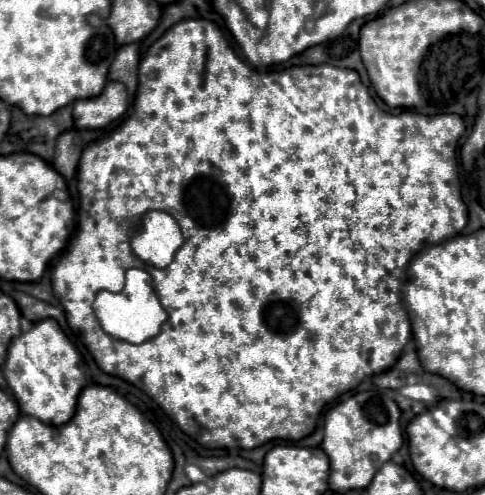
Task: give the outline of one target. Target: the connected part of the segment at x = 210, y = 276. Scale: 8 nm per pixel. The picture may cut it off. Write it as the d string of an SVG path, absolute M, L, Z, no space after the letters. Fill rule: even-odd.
M183 19L175 23L149 47L138 72L133 113L109 137L91 143L79 161L79 229L77 237L71 239L67 251L55 265L51 277L53 291L63 311L67 309L71 325L81 331L83 343L97 365L105 373L121 377L147 393L167 413L167 417L173 419L179 429L199 445L207 449L255 449L273 439L299 441L315 431L321 409L327 403L355 389L365 377L383 373L393 367L401 355L401 349L409 341L409 317L403 307L403 297L399 297L407 265L419 249L459 235L467 223L467 207L461 199L457 179L457 145L465 131L465 123L459 115L419 115L413 111L389 115L377 107L369 95L369 89L361 83L357 71L351 69L324 63L292 66L267 73L257 71L239 59L219 27L207 19ZM149 211L171 213L177 219L185 239L177 249L177 257L165 269L139 261L129 245L131 235L139 229L143 215ZM127 267L143 267L151 273L155 291L159 299L163 299L165 311L169 313L163 331L155 339L149 339L141 345L131 345L127 341L105 335L91 307L97 291L123 289Z

